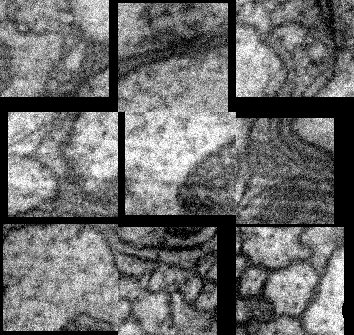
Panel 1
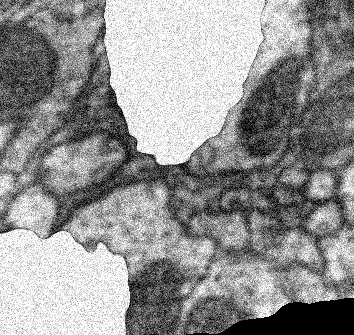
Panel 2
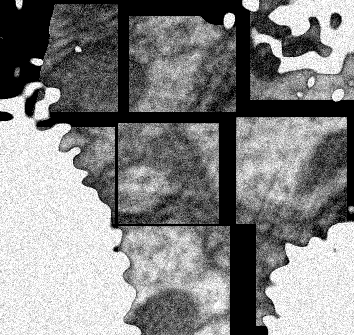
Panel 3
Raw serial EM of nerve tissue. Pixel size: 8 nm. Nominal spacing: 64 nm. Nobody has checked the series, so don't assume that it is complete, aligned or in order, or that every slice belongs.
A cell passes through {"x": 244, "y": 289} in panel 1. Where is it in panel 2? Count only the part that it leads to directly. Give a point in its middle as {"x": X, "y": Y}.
{"x": 322, "y": 184}

